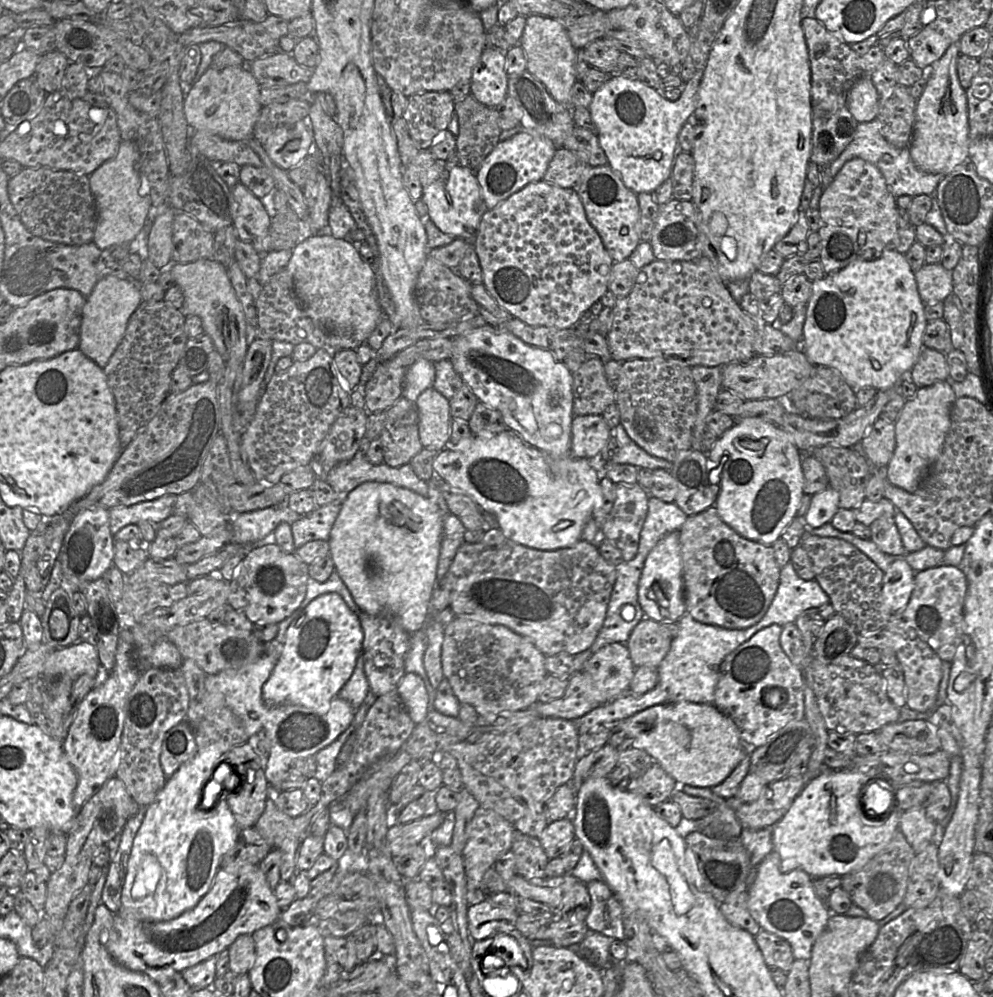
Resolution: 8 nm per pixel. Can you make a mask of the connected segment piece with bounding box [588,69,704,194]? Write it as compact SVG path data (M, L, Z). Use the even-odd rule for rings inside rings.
M696 69L693 77L683 84L683 92L676 101L665 99L656 89L638 79L622 75L612 75L593 93L588 109L608 165L636 194L653 193L670 178L674 160L683 151L678 147L678 135L696 110L703 74L704 70Z

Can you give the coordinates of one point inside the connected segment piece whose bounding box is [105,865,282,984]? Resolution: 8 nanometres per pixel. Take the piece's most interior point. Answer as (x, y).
(241, 903)

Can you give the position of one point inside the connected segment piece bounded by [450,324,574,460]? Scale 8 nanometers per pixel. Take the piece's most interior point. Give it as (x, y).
(533, 391)

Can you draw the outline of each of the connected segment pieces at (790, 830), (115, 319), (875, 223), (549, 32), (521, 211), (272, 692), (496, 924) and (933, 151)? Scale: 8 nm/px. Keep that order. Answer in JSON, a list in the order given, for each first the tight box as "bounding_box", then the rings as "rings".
[{"bounding_box":[772,770,903,878],"rings":[[[876,770],[822,771],[811,779],[786,814],[772,827],[773,850],[779,854],[781,872],[801,869],[813,878],[844,876],[860,870],[880,853],[899,829],[903,812],[891,811],[882,821],[874,823],[873,817],[883,813],[866,807],[866,795],[862,792],[875,778],[888,781]]]},{"bounding_box":[78,275,141,369],"rings":[[[112,275],[99,280],[83,307],[78,349],[104,369],[122,342],[129,320],[141,302],[139,283]]]},{"bounding_box":[819,158,897,274],"rings":[[[861,158],[843,165],[824,191],[819,211],[820,262],[826,274],[838,272],[854,260],[876,260],[884,249],[897,247],[897,198],[890,193],[880,170]]]},{"bounding_box":[520,15,577,108],"rings":[[[530,15],[526,18],[520,45],[525,51],[527,70],[546,87],[557,102],[571,108],[571,90],[577,81],[577,50],[570,41],[565,24],[551,17]]]},{"bounding_box":[474,180,618,329],"rings":[[[543,180],[526,185],[483,214],[474,247],[486,290],[513,318],[530,326],[568,329],[575,327],[581,315],[598,300],[604,307],[616,305],[618,298],[608,288],[614,260],[588,222],[574,189],[564,189]]]},{"bounding_box":[262,592,363,709],"rings":[[[336,592],[325,593],[313,599],[288,626],[279,659],[262,688],[262,699],[267,706],[301,705],[311,709],[323,708],[336,697],[351,677],[358,657],[362,656],[363,630],[359,616]]]},{"bounding_box":[467,899,518,941],"rings":[[[476,899],[467,911],[469,934],[474,941],[479,941],[493,936],[495,932],[516,929],[518,917],[517,910],[499,908],[487,900]]]},{"bounding_box":[909,40,970,175],"rings":[[[958,40],[949,46],[941,59],[931,65],[931,76],[916,103],[914,131],[909,149],[916,167],[926,173],[948,175],[968,160],[970,137],[967,97],[957,74],[960,55]]]}]

